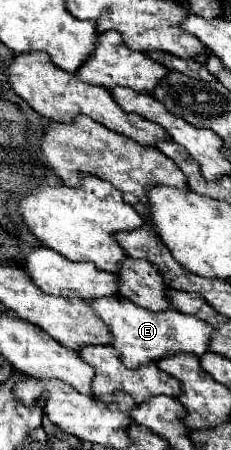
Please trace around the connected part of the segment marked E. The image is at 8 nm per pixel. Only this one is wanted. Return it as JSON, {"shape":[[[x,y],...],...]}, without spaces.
{"shape":[[[121,295],[89,299],[87,305],[91,305],[95,309],[95,315],[101,317],[101,321],[109,327],[109,333],[113,337],[111,347],[119,351],[123,365],[127,365],[129,369],[135,369],[147,361],[157,361],[159,357],[171,351],[187,351],[187,353],[195,353],[197,357],[201,357],[207,351],[211,325],[199,321],[199,317],[185,315],[175,309],[149,311]]]}

